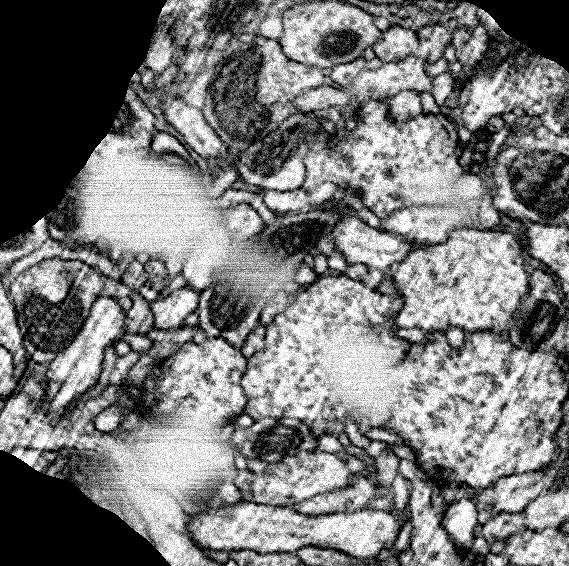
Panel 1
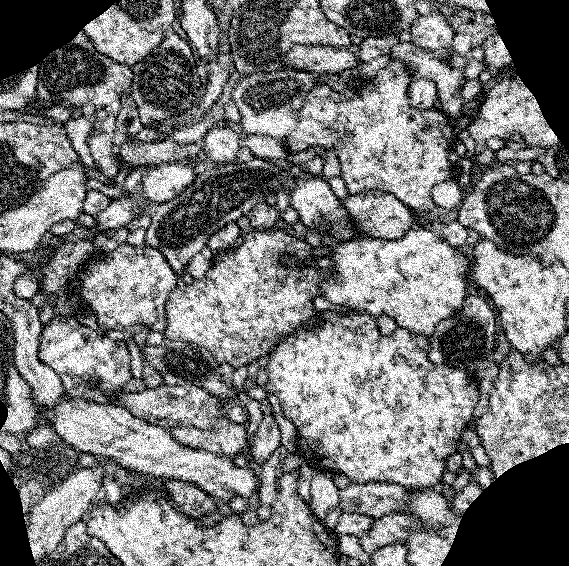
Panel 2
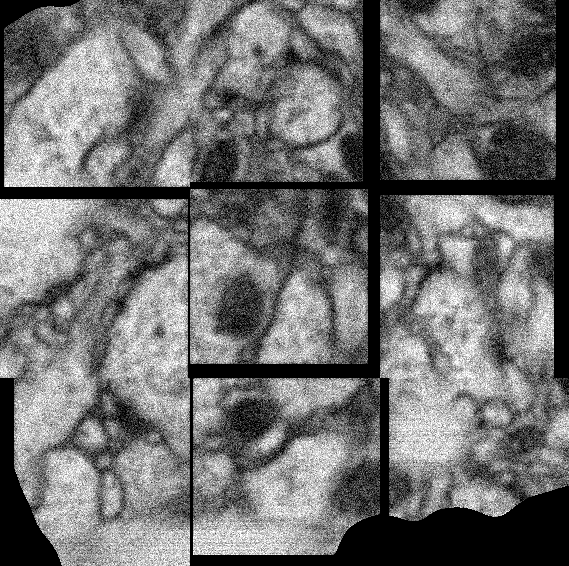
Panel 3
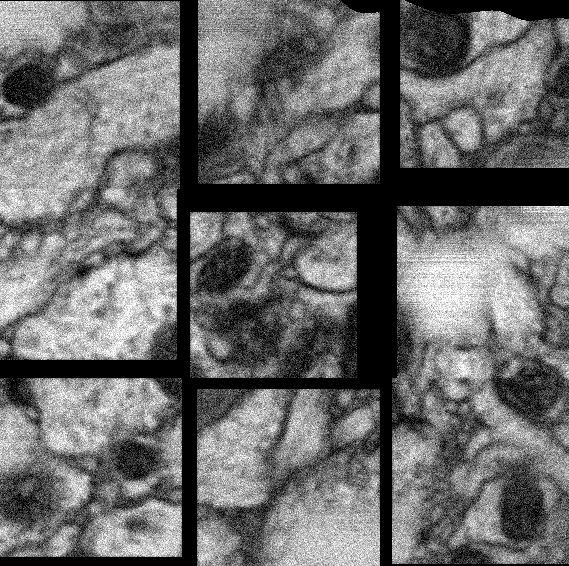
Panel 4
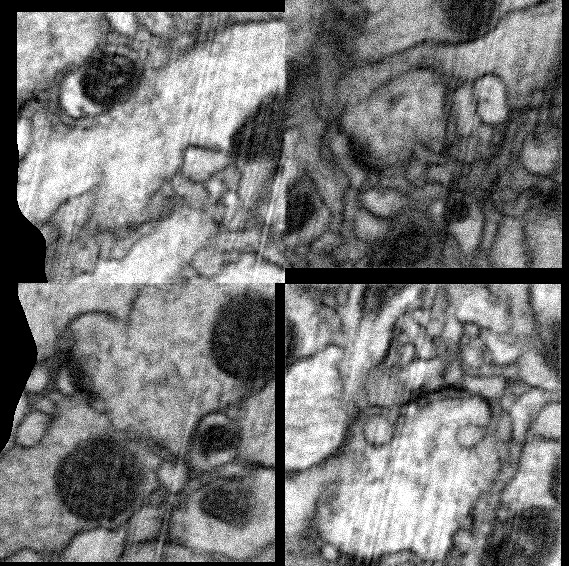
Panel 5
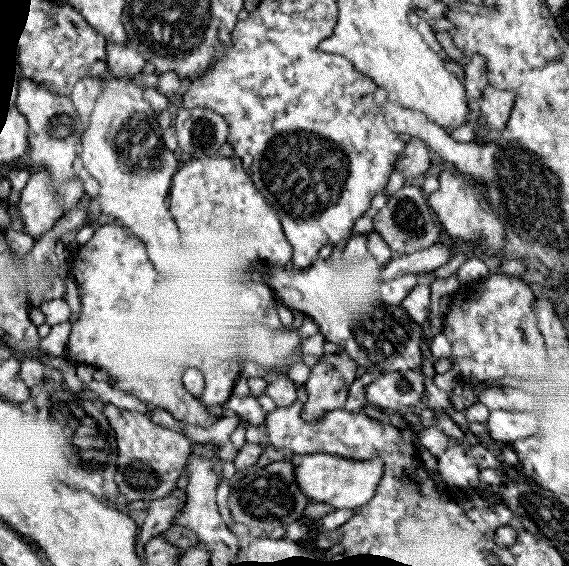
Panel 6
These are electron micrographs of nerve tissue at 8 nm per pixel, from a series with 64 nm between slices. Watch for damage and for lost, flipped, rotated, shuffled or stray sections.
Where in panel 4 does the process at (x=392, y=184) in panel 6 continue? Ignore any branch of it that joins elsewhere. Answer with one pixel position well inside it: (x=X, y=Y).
(x=172, y=240)

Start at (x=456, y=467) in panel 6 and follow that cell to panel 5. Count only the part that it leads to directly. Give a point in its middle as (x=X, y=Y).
(x=543, y=151)

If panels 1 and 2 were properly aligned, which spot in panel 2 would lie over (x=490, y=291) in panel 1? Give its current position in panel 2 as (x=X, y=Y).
(x=430, y=299)

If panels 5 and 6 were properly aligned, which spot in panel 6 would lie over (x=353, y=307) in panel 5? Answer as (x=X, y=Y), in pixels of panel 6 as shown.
(x=329, y=275)

